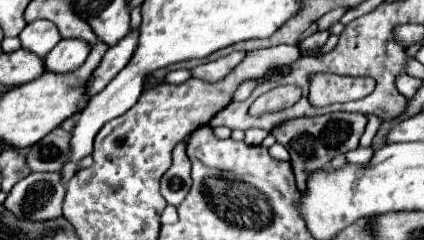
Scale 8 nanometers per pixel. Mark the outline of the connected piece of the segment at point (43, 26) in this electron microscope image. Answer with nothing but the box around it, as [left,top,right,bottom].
[19,20,61,56]

